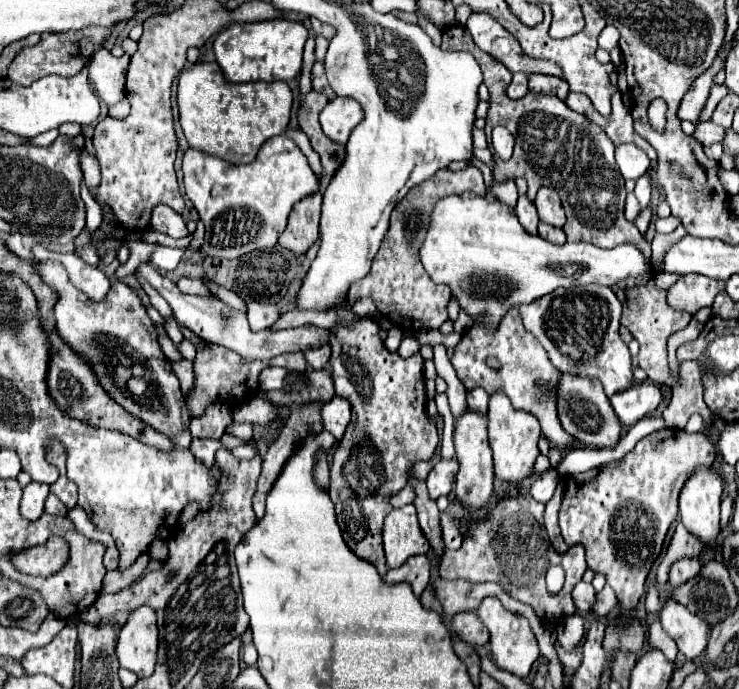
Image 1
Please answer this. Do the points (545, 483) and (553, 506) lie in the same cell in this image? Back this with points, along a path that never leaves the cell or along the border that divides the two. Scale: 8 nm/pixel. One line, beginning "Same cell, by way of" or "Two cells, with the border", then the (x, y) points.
Two cells, with the border (546, 503), (548, 503), (550, 501), (550, 498), (554, 495), (555, 489), (557, 488), (560, 478)

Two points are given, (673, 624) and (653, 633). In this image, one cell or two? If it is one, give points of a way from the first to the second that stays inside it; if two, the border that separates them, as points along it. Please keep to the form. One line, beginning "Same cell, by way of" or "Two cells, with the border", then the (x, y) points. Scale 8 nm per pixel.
Two cells, with the border (657, 617), (661, 622), (663, 629), (666, 631), (666, 634), (669, 634), (676, 641), (680, 656)

